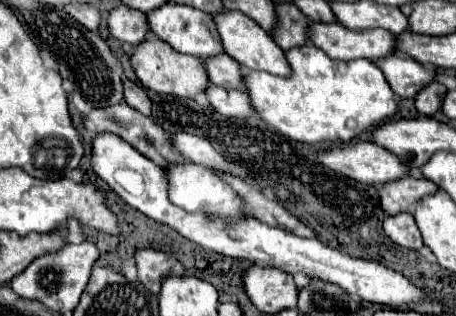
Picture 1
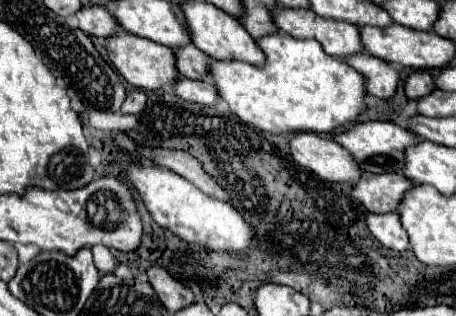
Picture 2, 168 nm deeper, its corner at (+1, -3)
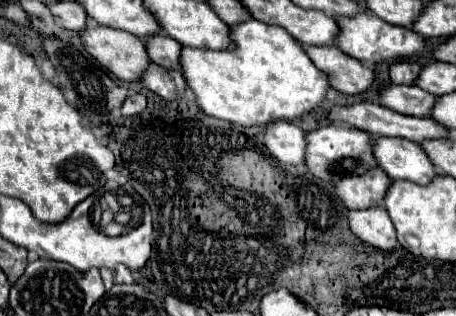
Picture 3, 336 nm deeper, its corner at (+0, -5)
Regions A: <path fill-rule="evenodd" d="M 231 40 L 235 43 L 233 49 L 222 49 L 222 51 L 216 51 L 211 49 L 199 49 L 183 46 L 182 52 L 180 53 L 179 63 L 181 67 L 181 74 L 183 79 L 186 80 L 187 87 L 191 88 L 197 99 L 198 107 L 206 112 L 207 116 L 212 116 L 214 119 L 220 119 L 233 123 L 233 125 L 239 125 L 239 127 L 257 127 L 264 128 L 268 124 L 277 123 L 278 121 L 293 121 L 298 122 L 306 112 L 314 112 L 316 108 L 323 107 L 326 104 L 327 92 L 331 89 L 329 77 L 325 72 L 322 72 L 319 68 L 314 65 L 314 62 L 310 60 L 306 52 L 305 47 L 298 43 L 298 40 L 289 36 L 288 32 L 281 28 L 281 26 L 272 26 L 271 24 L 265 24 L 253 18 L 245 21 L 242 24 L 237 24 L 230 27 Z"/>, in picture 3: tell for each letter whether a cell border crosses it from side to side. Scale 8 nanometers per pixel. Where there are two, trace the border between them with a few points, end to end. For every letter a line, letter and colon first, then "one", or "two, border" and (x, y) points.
A: one

